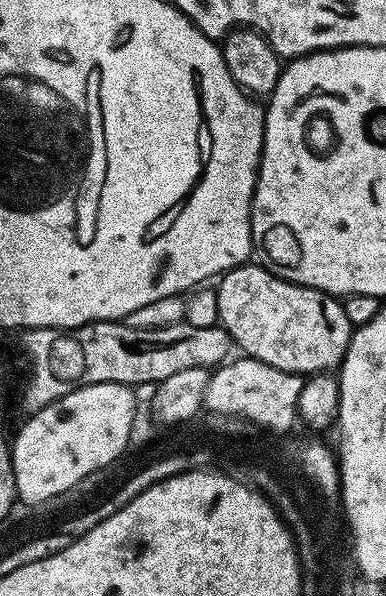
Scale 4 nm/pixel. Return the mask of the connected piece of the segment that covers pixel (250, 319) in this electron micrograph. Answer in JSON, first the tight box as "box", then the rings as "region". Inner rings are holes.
{"box":[218,261,354,377],"region":[[[252,261],[224,272],[218,283],[219,326],[247,358],[301,377],[332,373],[343,363],[354,326],[337,296],[286,281]]]}

